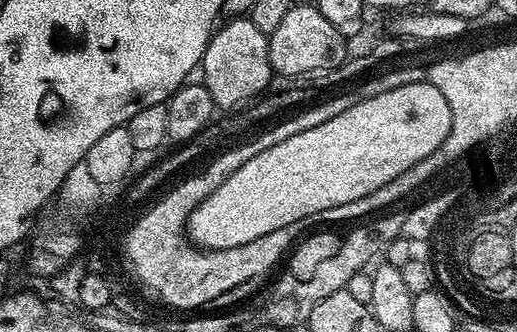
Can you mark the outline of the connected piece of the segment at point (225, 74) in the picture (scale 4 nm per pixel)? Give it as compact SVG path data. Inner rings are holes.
M233 17L225 22L229 23L222 22L209 39L201 58L199 75L218 108L237 109L256 100L268 88L269 79L275 74L269 60L271 39L255 29L247 17Z

